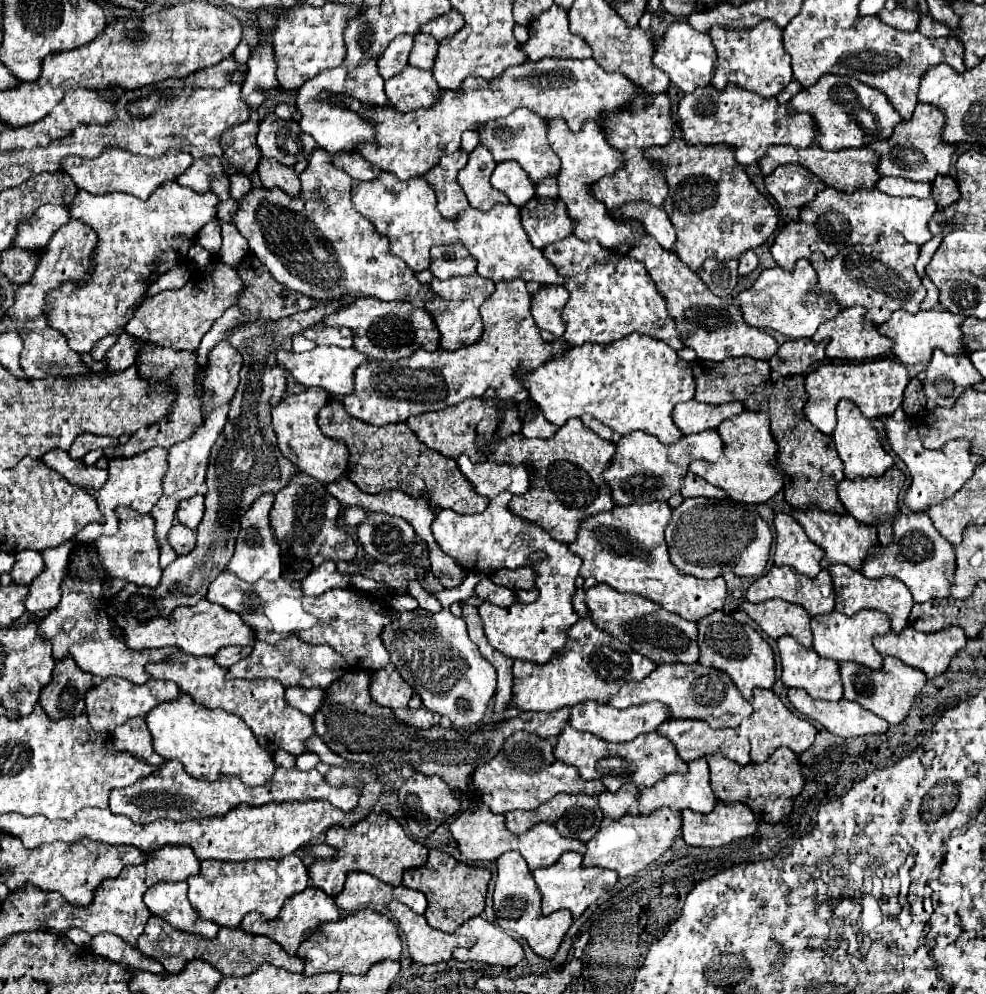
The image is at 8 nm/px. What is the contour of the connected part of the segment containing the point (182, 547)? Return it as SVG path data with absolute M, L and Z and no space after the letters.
M174 521L170 533L168 533L168 541L172 545L172 549L178 553L178 555L186 555L194 549L196 545L196 531L184 527L182 523Z

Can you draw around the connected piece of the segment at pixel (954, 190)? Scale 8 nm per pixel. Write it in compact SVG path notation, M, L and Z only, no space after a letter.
M938 175L936 181L932 183L932 197L938 205L938 211L956 203L960 199L960 191L958 191L958 183L954 181L954 177Z

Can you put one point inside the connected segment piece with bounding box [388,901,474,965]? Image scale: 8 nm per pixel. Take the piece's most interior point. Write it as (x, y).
(427, 945)

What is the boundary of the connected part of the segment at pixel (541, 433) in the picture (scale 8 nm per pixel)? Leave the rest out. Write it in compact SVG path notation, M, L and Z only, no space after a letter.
M530 409L526 413L526 419L524 421L524 427L522 427L522 433L524 435L534 435L534 437L542 437L542 439L548 439L548 437L554 437L554 433L558 431L558 427L550 421L546 421L546 417L542 415L540 409Z

